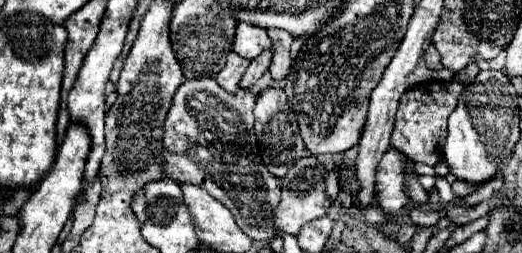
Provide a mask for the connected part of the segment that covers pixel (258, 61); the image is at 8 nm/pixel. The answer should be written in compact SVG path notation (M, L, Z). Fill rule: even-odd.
M272 49L264 51L254 61L250 61L250 67L246 69L244 77L240 79L240 89L250 89L266 73L266 69L270 67L270 61L272 61Z

